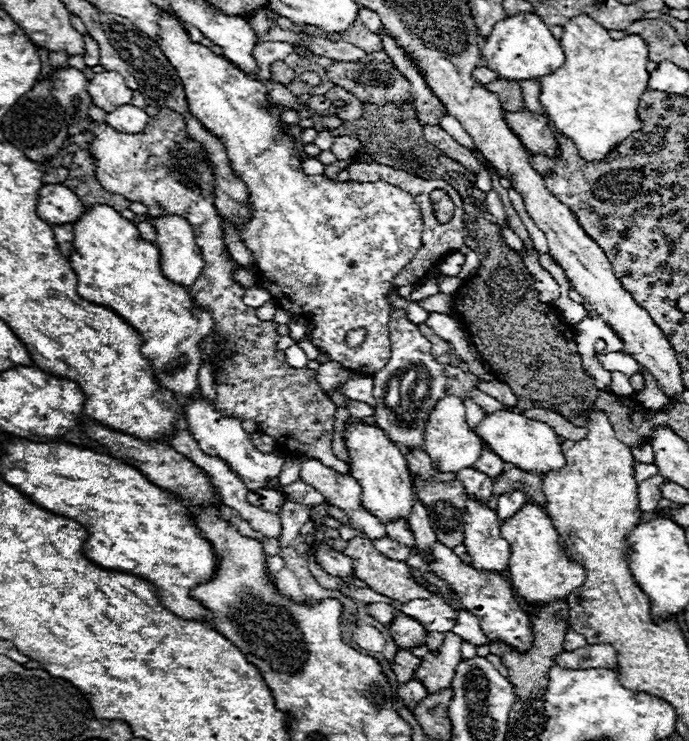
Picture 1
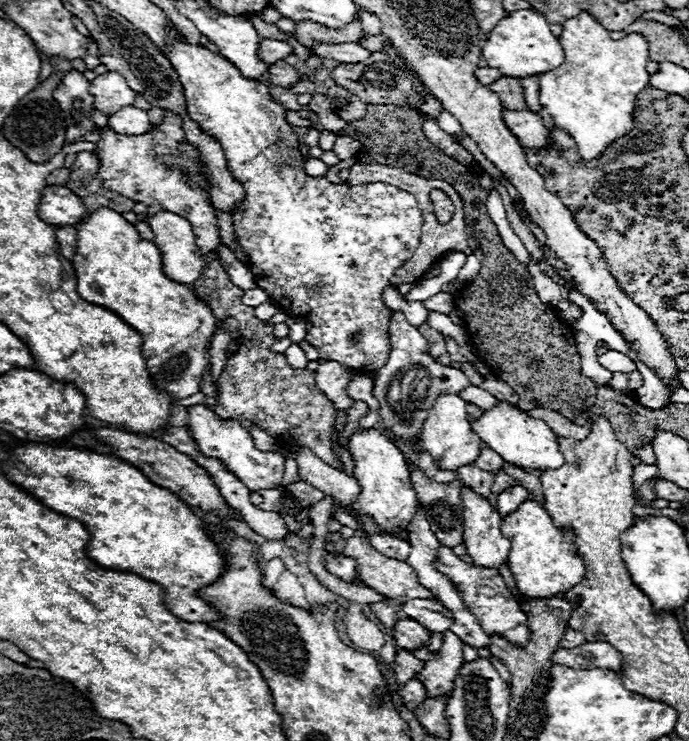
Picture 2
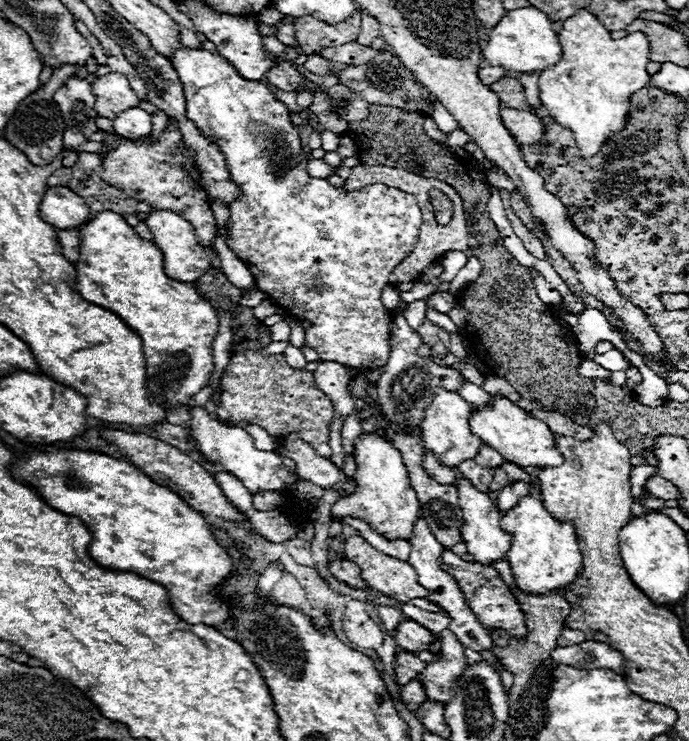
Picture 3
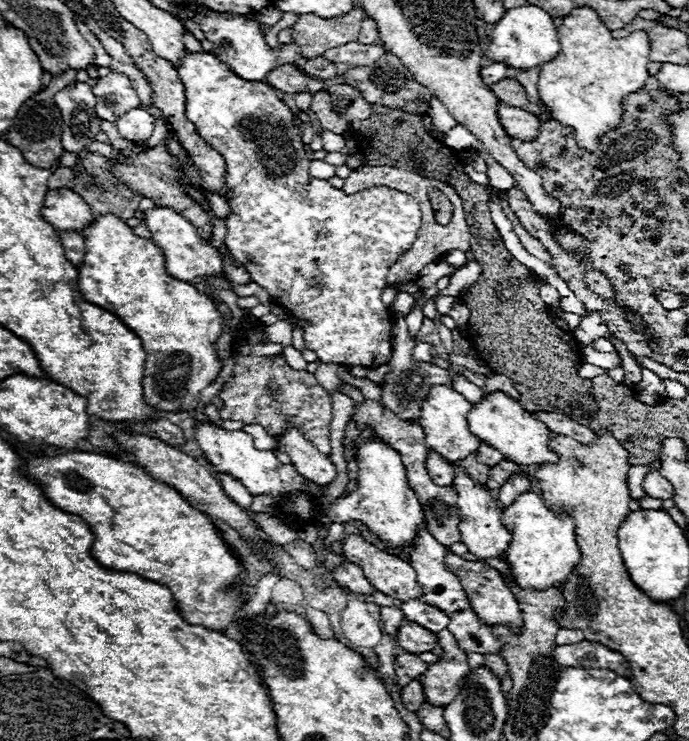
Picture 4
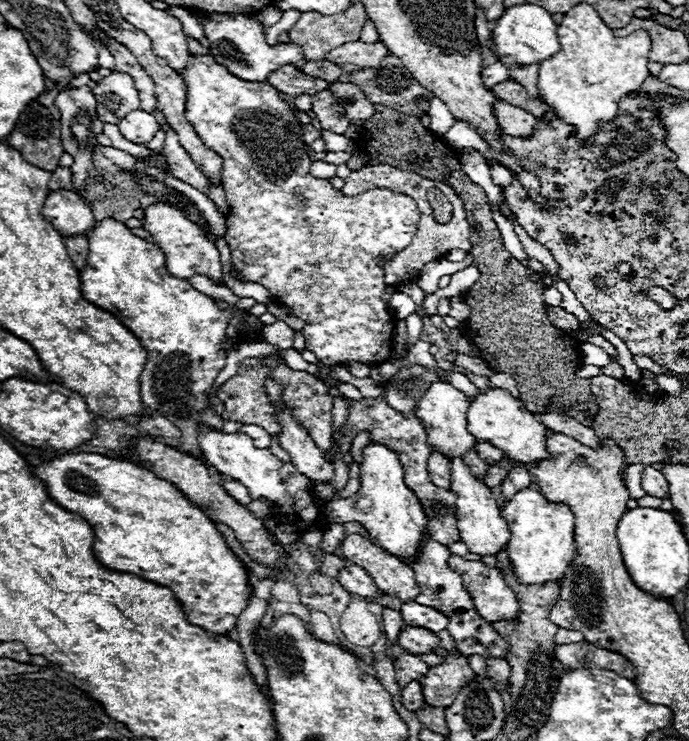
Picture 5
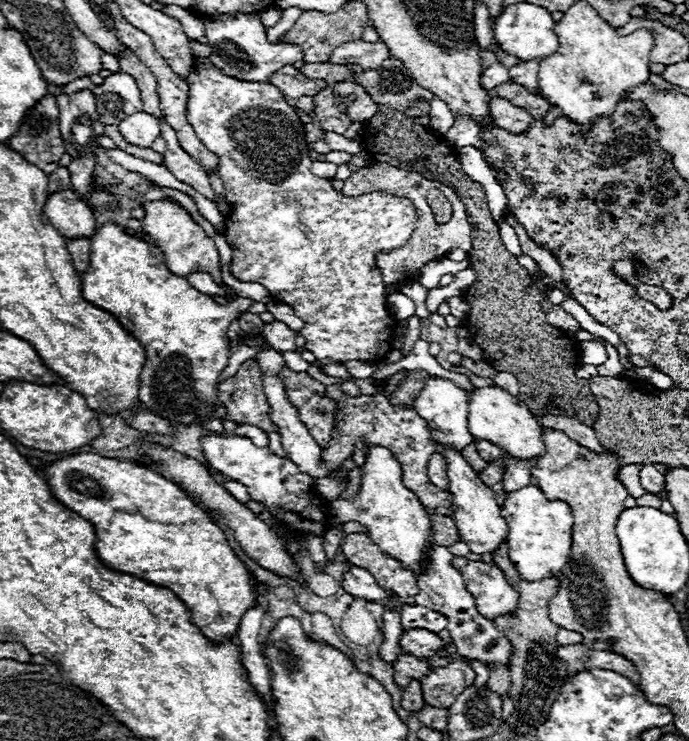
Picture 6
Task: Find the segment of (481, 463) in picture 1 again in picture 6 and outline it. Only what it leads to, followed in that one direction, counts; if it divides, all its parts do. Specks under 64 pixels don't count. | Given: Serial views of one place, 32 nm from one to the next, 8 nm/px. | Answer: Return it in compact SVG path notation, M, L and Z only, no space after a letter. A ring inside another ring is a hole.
M478 440L478 442L476 442L476 448L478 448L480 456L482 456L486 462L490 462L490 460L500 460L502 454L504 454L504 450L502 450L500 446L496 446L496 444L488 442L488 440Z

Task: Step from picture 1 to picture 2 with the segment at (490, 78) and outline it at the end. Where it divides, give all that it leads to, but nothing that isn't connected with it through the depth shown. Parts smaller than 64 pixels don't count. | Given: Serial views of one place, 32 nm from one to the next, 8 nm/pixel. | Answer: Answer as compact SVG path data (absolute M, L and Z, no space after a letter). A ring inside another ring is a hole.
M478 68L478 72L476 72L476 78L482 82L482 84L492 84L492 82L496 82L498 78L502 76L502 72L498 70L498 68Z

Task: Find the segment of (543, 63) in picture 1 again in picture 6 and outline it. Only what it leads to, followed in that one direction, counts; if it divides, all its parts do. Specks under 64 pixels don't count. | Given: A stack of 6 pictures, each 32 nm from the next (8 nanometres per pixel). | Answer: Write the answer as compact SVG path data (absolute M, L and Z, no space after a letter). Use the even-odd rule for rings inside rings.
M528 2L510 4L502 10L502 14L494 20L492 26L494 26L496 42L500 44L500 50L520 60L530 60L530 58L542 60L544 56L548 56L550 52L556 52L558 48L558 38L554 34L554 20L550 12L542 6L528 4Z

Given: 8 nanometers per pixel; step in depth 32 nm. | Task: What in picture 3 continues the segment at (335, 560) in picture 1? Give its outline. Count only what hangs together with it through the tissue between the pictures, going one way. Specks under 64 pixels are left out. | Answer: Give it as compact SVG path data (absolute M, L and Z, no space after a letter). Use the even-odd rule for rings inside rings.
M346 558L332 562L332 564L328 566L328 570L330 570L330 574L332 574L338 582L344 582L344 584L350 586L350 588L370 590L370 586L366 584L366 580L362 580L362 576L360 576L360 568L358 568L354 562L346 560Z

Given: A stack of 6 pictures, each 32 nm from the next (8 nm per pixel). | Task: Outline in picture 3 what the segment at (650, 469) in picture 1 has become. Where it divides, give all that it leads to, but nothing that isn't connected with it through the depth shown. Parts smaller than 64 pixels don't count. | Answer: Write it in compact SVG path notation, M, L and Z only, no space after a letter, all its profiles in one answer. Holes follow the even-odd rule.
M642 464L642 466L632 466L630 470L630 486L632 486L632 496L636 500L640 500L644 496L644 482L650 474L654 474L656 468L654 466L648 466L648 464Z

